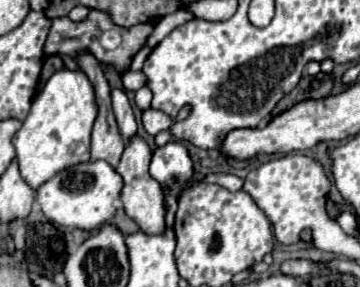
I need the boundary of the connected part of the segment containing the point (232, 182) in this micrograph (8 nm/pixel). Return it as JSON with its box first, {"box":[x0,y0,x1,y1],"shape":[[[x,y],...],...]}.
{"box":[203,173,244,191],"shape":[[[224,173],[206,175],[203,182],[211,184],[216,183],[229,189],[230,191],[240,190],[244,184],[244,180],[242,178]]]}

